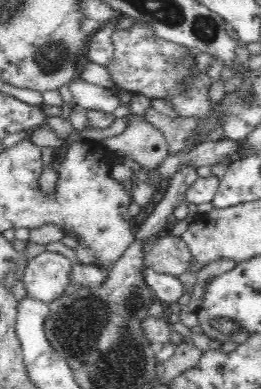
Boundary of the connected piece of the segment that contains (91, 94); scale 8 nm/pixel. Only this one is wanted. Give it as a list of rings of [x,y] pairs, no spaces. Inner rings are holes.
[[[76,78],[68,84],[76,105],[88,110],[113,113],[122,105],[116,94],[104,86],[97,86],[85,80]]]

